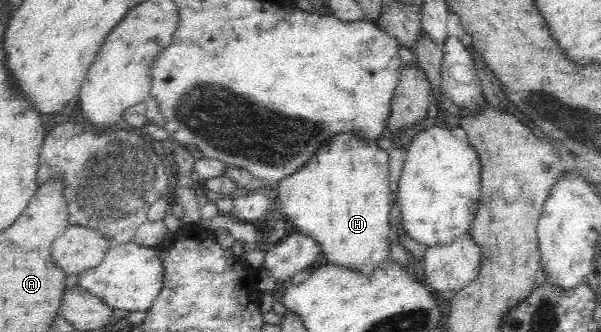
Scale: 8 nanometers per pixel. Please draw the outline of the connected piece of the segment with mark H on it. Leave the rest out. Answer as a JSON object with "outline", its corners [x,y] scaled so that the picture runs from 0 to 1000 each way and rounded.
{"outline":[[[562,398],[561,404],[552,404],[549,413],[541,419],[541,428],[536,428],[527,443],[527,452],[507,485],[504,500],[499,500],[483,527],[473,530],[473,539],[468,539],[454,557],[458,572],[463,578],[461,593],[463,605],[466,605],[466,642],[489,669],[496,699],[512,705],[516,717],[526,723],[526,729],[536,741],[536,762],[542,777],[544,792],[569,795],[569,801],[592,807],[592,813],[602,813],[602,819],[614,819],[626,801],[631,801],[639,777],[646,777],[646,744],[652,723],[651,696],[647,693],[649,669],[646,663],[646,645],[649,642],[646,512],[646,455],[629,443],[627,425],[609,422],[609,416],[602,416],[599,404],[592,404],[592,398]]]}

